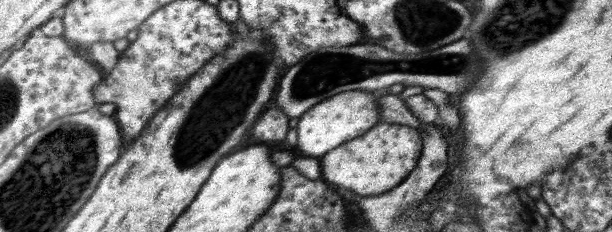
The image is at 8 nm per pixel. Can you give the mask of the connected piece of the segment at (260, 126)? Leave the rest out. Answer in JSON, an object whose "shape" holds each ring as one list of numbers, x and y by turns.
{"shape":[[271,101,265,110,265,113,258,117,253,128,253,137,259,141,273,140,283,141,289,131,289,118,279,111,277,102]]}

